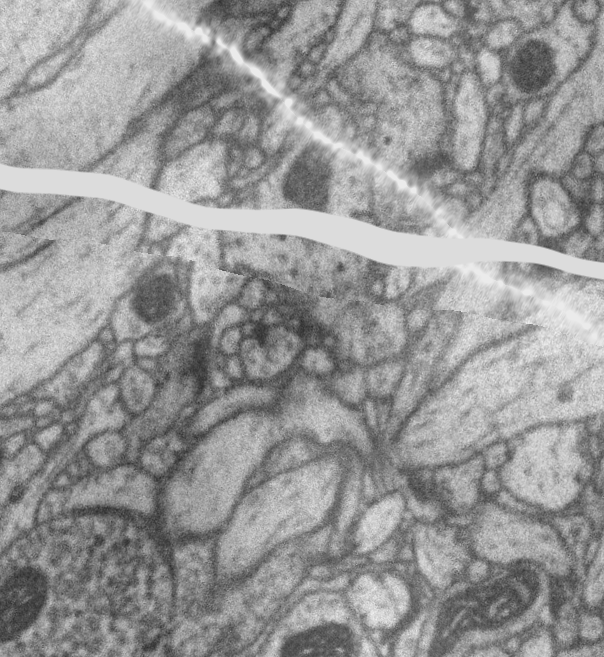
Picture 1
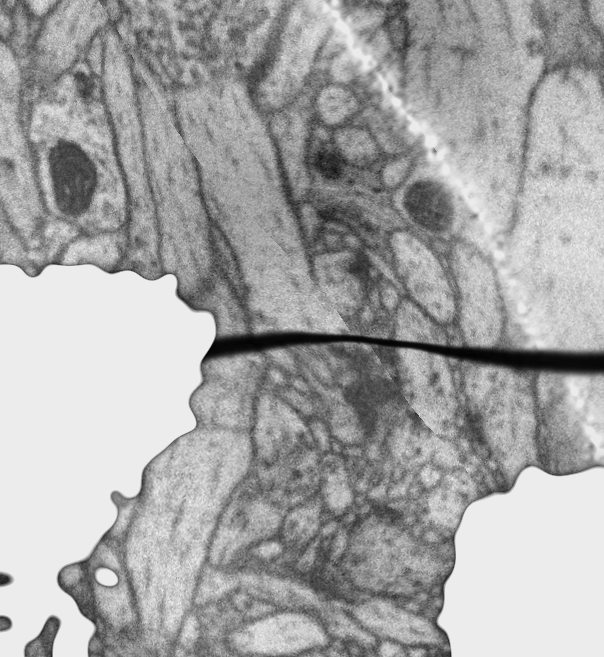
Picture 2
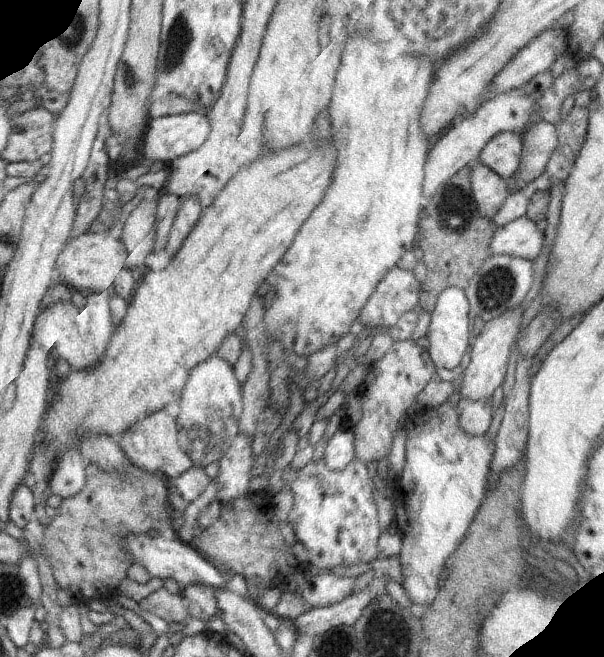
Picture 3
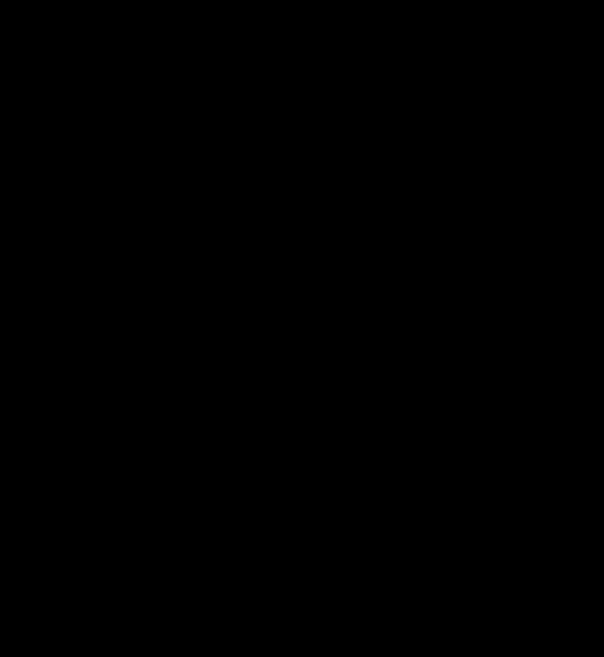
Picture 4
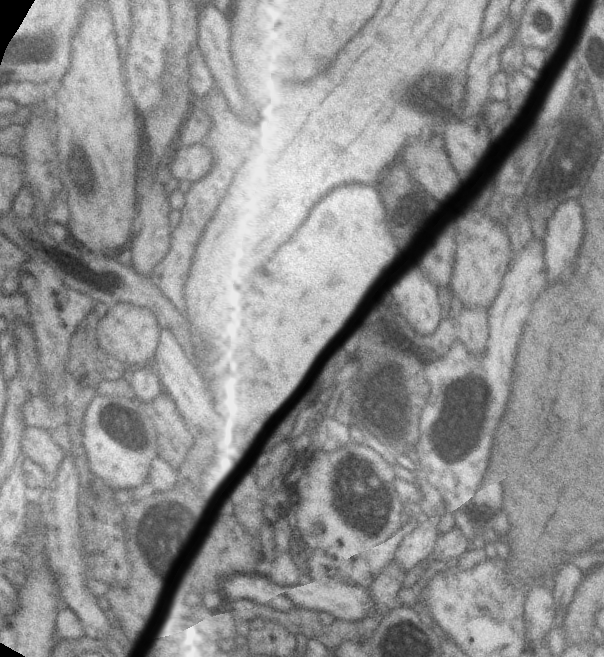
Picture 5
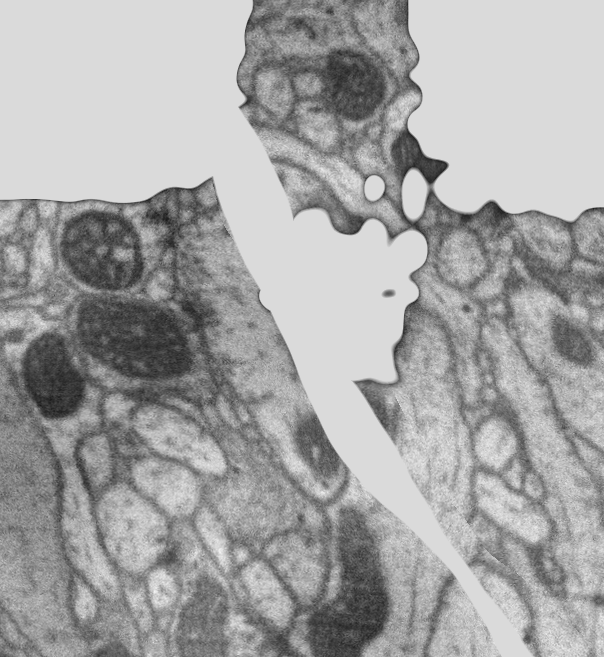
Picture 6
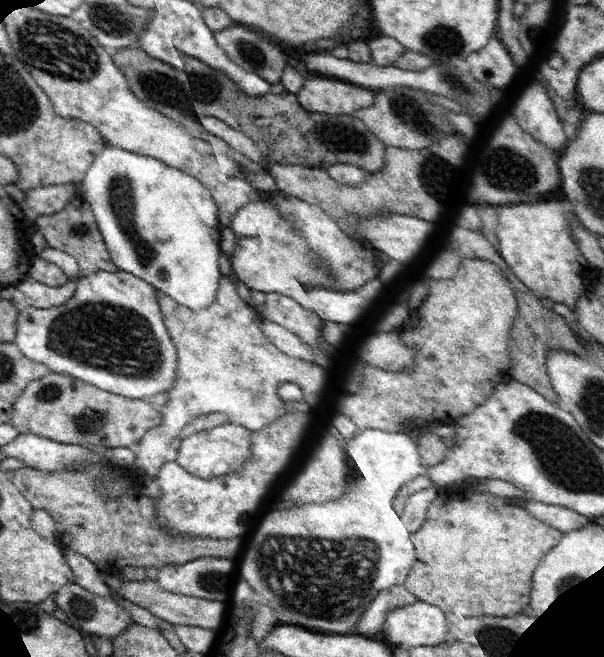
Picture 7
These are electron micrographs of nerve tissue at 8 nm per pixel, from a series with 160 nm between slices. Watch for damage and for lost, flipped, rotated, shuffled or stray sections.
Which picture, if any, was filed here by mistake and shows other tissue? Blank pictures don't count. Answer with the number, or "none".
7

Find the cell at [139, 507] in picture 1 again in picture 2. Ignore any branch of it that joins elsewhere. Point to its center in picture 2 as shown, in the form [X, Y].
[303, 27]

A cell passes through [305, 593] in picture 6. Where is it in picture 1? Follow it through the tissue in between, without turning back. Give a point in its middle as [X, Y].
[136, 386]

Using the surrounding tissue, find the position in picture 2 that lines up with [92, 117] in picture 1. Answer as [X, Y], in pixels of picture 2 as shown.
[560, 263]

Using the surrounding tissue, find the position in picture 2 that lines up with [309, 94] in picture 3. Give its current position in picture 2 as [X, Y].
[178, 180]

